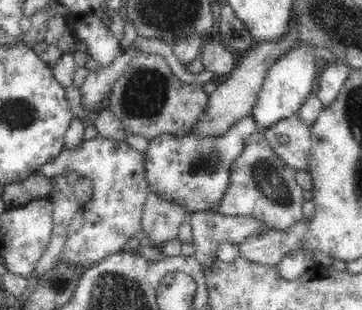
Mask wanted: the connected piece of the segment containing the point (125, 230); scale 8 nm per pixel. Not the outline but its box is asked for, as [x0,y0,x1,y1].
[36,136,150,269]

